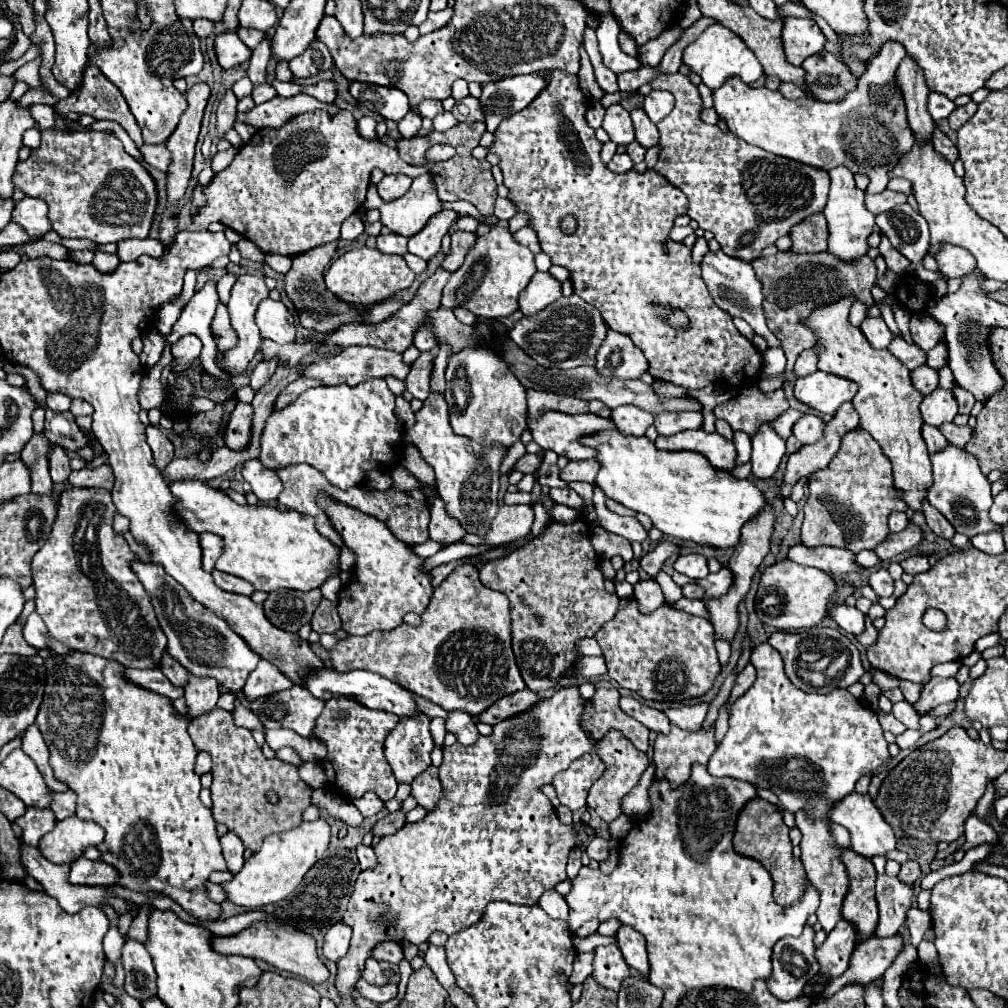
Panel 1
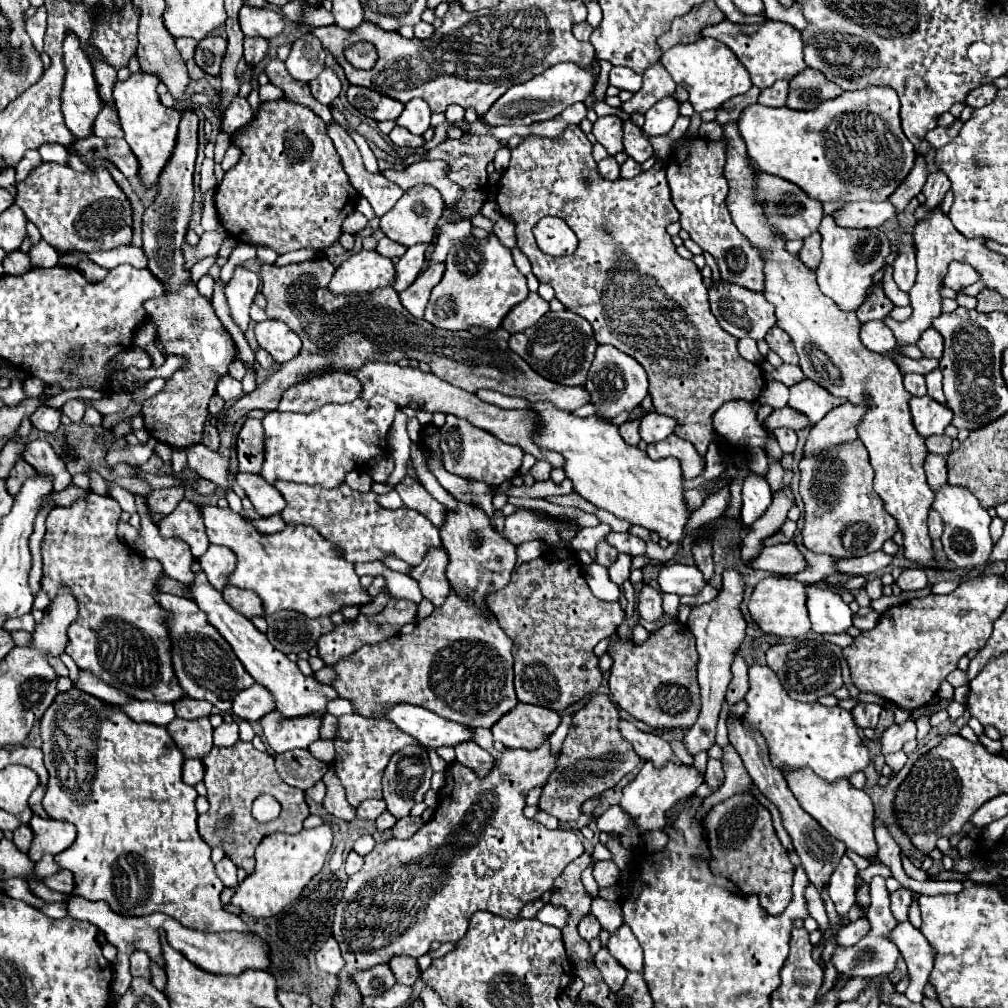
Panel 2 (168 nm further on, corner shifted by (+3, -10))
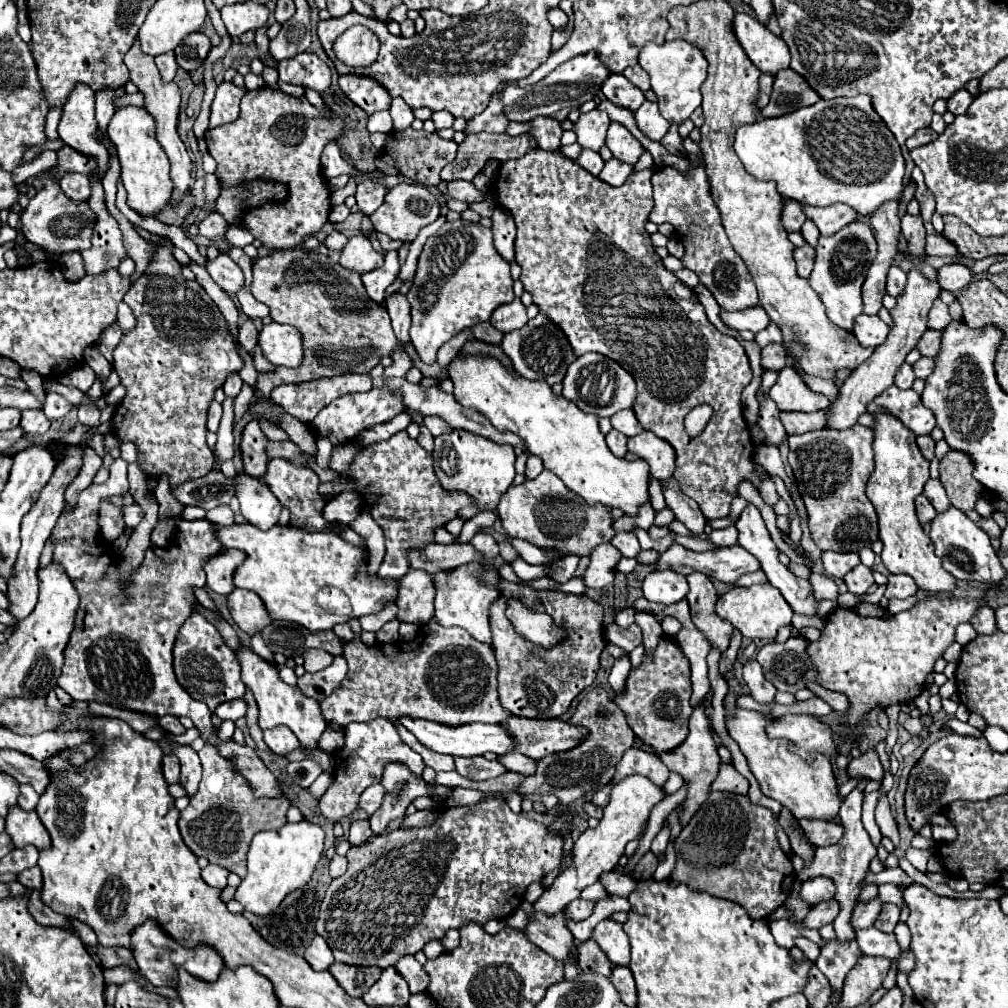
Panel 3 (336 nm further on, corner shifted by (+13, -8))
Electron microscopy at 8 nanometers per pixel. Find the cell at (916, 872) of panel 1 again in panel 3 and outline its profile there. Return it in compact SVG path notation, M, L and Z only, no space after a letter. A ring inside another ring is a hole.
M884 903L882 905L882 913L878 915L878 921L874 923L874 927L880 929L880 931L892 933L896 923L898 923L898 919L900 919L900 907L892 905L892 903Z

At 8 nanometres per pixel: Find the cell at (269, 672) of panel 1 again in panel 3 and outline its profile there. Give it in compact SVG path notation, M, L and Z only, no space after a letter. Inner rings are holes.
M234 699L234 701L222 703L222 705L216 709L216 715L218 715L222 721L226 721L226 719L236 721L236 719L244 717L246 711L248 711L248 703L246 703L244 699Z

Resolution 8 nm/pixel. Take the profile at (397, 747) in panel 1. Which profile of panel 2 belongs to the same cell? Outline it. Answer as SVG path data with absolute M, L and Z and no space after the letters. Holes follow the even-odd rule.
M404 747L392 755L382 777L382 791L388 811L396 819L410 815L412 807L424 799L432 773L428 755L420 747Z

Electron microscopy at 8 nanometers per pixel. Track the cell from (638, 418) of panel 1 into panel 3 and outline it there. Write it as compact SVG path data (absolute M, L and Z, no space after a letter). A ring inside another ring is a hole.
M612 429L608 435L606 435L606 443L610 447L610 451L616 455L616 457L624 457L626 455L626 441L628 437L624 433L618 433L616 429Z

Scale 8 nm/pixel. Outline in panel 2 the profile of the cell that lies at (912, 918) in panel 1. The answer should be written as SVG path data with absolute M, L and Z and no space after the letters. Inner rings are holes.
M908 921L896 925L888 935L888 939L898 947L908 967L910 985L906 989L906 997L914 1003L920 1003L924 999L924 987L928 983L928 975L934 967L932 947L924 939L924 935L918 929L914 929Z

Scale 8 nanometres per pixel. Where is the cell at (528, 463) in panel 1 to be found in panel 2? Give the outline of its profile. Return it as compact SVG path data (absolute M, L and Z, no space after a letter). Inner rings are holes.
M538 461L538 463L530 469L530 473L536 477L536 481L546 481L546 479L550 479L550 471L552 471L552 465L550 465L548 461Z

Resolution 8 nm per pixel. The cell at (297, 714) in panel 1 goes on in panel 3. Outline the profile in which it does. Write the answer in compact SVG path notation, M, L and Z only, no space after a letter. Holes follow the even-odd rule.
M280 725L278 729L266 729L264 741L278 755L284 755L298 747L298 739L294 737L294 733L290 733L290 729L286 729L286 725Z

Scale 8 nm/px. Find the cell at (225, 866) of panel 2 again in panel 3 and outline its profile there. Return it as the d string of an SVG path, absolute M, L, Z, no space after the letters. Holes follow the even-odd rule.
M208 865L202 869L202 879L212 885L212 887L218 887L218 889L224 889L226 887L226 877L228 877L228 869L222 869L220 865Z

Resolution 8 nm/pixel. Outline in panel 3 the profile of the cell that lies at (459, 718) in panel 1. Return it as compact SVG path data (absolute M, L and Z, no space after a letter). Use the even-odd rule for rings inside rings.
M454 757L454 763L456 763L456 771L472 781L492 779L506 773L506 769L496 759L490 761L486 757Z

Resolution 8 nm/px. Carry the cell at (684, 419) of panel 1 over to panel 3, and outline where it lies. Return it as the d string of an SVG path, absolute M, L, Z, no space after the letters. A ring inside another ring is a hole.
M624 409L624 411L618 411L614 417L612 417L612 427L620 433L624 433L626 437L634 437L638 433L642 433L642 425L638 423L636 419L636 413L632 409Z

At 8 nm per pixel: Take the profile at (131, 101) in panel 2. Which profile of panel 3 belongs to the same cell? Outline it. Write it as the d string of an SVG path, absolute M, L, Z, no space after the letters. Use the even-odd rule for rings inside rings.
M134 105L118 107L108 125L108 135L118 149L118 159L122 165L122 183L128 191L128 205L142 215L158 213L172 195L170 161L166 153L162 153L162 145L158 145L154 129L154 117L146 113L144 107Z

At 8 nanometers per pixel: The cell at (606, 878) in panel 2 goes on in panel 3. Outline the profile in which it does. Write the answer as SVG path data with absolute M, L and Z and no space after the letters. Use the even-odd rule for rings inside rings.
M604 873L600 883L606 887L606 891L610 895L622 895L622 897L628 897L634 889L636 889L636 881L630 879L628 875L624 873Z

